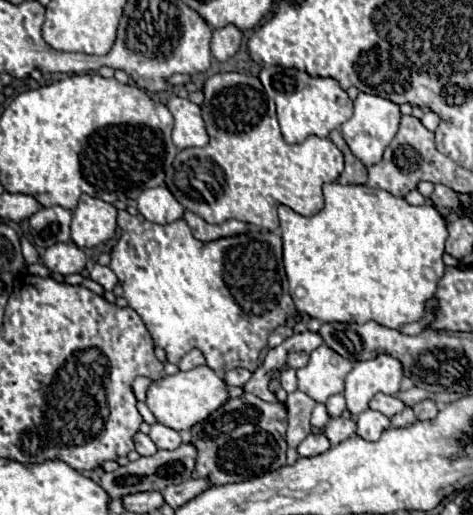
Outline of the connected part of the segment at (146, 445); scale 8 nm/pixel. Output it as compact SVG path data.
M137 432L135 434L135 450L141 454L141 456L153 456L157 452L157 446L153 444L153 440L143 434L143 432Z

